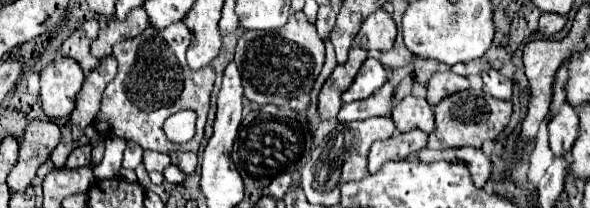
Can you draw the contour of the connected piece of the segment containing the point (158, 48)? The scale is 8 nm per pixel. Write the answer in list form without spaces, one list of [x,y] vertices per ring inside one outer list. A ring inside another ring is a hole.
[[[184,22],[168,26],[168,30],[144,30],[138,38],[122,40],[114,46],[112,56],[118,60],[118,74],[106,86],[102,96],[100,112],[94,120],[96,132],[102,136],[116,136],[122,140],[134,140],[144,150],[154,150],[162,154],[172,152],[198,152],[204,138],[206,114],[210,108],[210,94],[214,86],[212,66],[194,72],[186,64],[186,48],[190,44],[190,30]],[[180,110],[194,110],[198,114],[196,136],[188,144],[172,144],[162,132],[162,124],[168,116]]]

